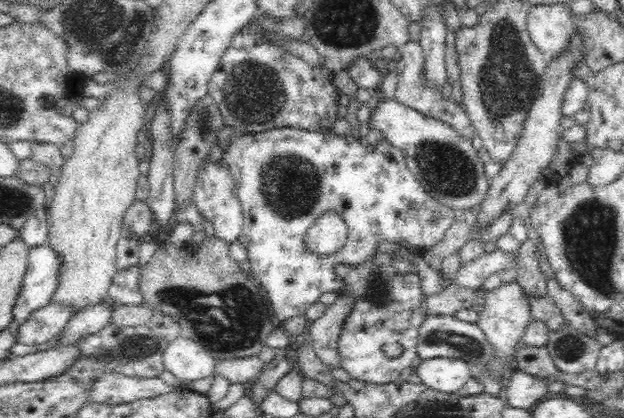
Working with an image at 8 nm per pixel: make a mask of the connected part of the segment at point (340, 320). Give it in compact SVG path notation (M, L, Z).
M340 295L320 318L308 323L306 331L310 336L314 352L328 370L341 368L337 340L340 326L344 324L344 318L348 316L350 308L352 308L352 299Z

